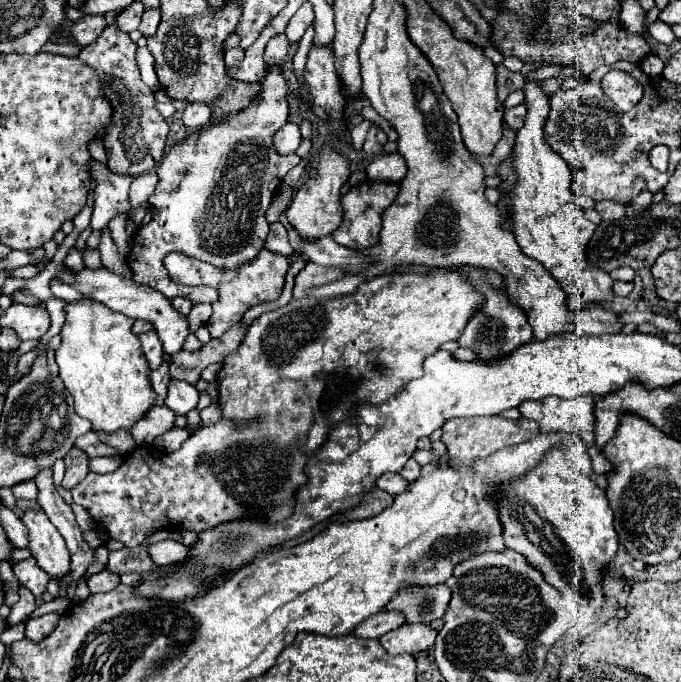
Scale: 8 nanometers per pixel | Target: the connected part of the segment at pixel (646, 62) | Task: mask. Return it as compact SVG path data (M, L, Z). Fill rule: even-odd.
M650 54L648 58L644 58L644 60L640 62L640 68L642 68L650 78L658 78L658 76L662 76L664 62L662 62L656 54Z

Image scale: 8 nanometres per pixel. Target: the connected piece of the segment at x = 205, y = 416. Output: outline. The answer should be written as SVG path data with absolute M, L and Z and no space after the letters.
M208 406L208 408L204 408L202 412L200 412L200 416L202 416L202 424L212 424L212 422L218 422L220 418L222 418L222 414L220 414L220 408L218 406Z

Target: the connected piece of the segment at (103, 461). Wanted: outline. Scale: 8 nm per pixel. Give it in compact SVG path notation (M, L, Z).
M108 456L108 458L92 458L90 472L112 472L122 462L122 456Z

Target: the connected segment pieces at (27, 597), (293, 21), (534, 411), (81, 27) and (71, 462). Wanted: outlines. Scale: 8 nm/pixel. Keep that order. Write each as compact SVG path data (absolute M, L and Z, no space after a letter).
M20 586L20 588L18 588L18 594L20 594L20 600L12 606L12 612L10 612L10 616L8 616L8 622L10 622L10 624L22 622L22 620L36 608L36 598L32 596L32 592L28 592L28 588Z
M304 2L302 8L290 18L290 22L288 22L288 26L286 26L286 38L288 38L288 42L292 42L292 44L300 42L300 38L304 36L306 26L308 26L312 20L314 20L312 4L310 4L310 2Z
M584 394L580 398L558 398L558 396L548 396L544 400L526 400L524 404L518 406L520 414L524 418L532 418L538 422L540 432L568 432L568 434L578 434L582 440L586 440L590 458L592 458L592 468L598 474L606 474L608 470L612 470L612 464L604 458L604 454L600 454L594 446L594 398Z
M82 16L74 26L72 26L72 38L76 40L78 46L92 44L96 36L108 26L106 16Z
M72 448L64 458L64 462L66 462L66 476L62 480L62 488L72 490L88 474L88 456L82 450Z

